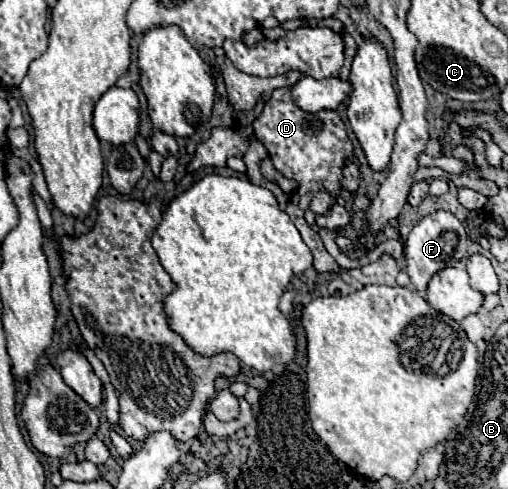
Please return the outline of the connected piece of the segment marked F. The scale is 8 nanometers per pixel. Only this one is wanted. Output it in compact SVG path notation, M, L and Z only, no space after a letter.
M435 212L425 216L415 228L409 232L409 238L405 242L405 264L407 264L407 274L411 282L415 284L417 292L425 296L427 284L433 278L435 272L447 268L447 266L461 266L463 258L467 254L467 234L463 224L451 214L451 212Z

